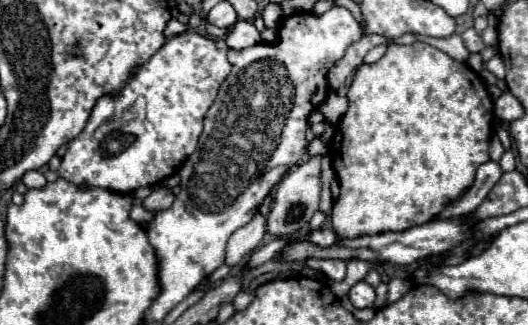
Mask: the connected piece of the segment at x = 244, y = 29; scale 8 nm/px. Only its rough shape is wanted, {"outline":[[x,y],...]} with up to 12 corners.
{"outline":[[238,20],[226,36],[230,48],[262,42],[250,20]]}

